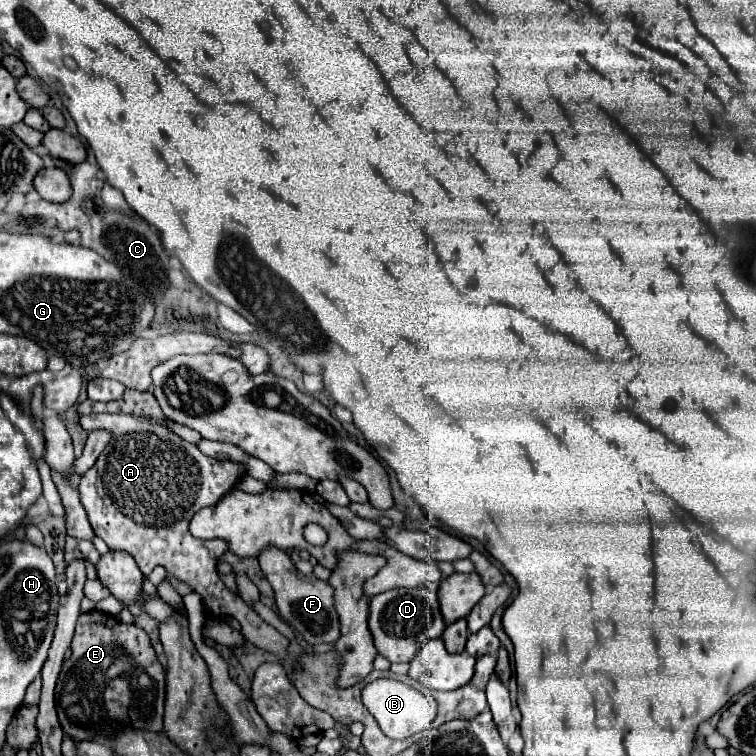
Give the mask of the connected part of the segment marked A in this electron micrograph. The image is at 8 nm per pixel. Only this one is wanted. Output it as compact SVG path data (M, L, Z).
M89 414L85 424L85 430L107 428L113 432L111 442L95 466L81 476L77 488L95 534L113 552L129 552L145 576L155 566L163 566L173 578L201 594L209 620L235 618L241 622L243 634L257 640L257 648L283 658L289 640L263 622L217 574L217 560L227 552L226 542L217 538L197 540L187 528L195 512L205 506L215 506L221 496L237 488L245 476L245 464L213 460L171 430L157 424L143 424L127 414Z

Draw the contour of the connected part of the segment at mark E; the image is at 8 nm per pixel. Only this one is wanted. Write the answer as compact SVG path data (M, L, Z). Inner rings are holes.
M81 612L71 642L73 656L63 662L57 686L55 706L65 736L75 742L101 742L111 744L121 730L163 730L163 702L165 702L165 670L159 664L155 650L145 630L133 624L121 624L117 618L103 612Z

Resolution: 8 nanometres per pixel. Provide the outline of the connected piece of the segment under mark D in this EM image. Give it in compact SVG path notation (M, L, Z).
M427 586L425 588L397 588L389 592L381 592L379 596L373 596L369 602L369 630L375 640L375 648L381 656L385 656L389 662L411 662L421 648L431 638L439 638L445 630L445 622L439 610L437 602L437 592L431 592Z

